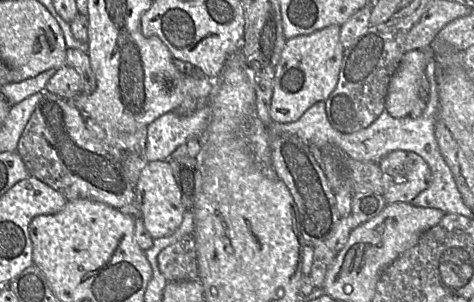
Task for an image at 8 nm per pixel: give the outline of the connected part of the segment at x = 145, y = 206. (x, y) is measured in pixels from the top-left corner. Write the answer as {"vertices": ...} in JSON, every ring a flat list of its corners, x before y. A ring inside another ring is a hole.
{"vertices":[[168,159,148,162,134,185,134,192,133,204,141,211,144,227,153,239,167,237,181,225,186,208]]}

